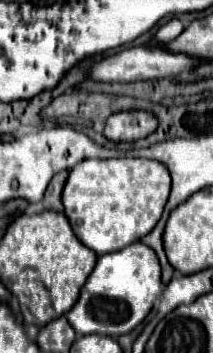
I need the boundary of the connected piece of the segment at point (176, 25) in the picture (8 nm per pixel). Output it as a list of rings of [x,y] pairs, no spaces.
[[[170,20],[168,24],[164,24],[158,34],[156,34],[156,40],[158,42],[172,42],[174,38],[178,38],[178,34],[182,32],[182,22],[180,20]]]

